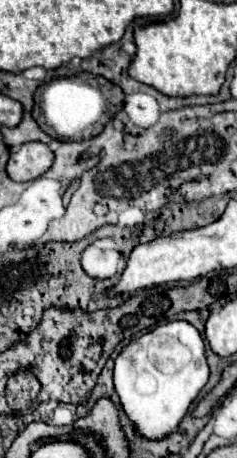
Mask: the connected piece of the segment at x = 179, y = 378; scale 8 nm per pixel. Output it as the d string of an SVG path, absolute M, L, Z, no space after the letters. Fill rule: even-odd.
M169 321L151 333L131 341L115 359L115 391L121 407L147 439L169 435L189 411L191 403L209 379L205 341L187 321Z

